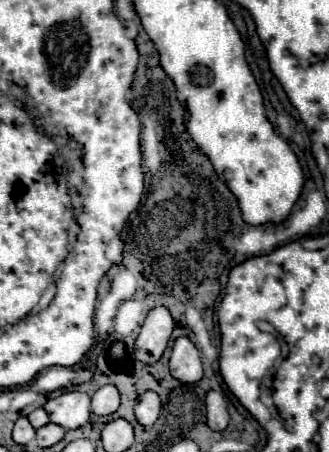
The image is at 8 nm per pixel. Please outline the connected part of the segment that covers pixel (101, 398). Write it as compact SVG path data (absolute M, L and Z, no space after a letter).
M112 384L98 388L92 396L92 412L96 416L114 414L118 410L118 406L120 406L120 394L118 394L116 386L112 386Z

